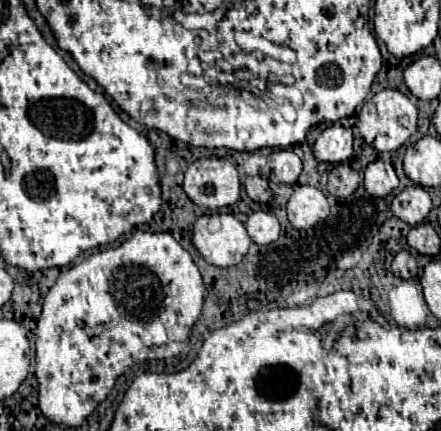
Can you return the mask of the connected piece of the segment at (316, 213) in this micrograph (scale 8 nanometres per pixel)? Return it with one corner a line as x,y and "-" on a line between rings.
310,185
296,187
288,201
288,221
294,229
310,229
330,213
326,195

